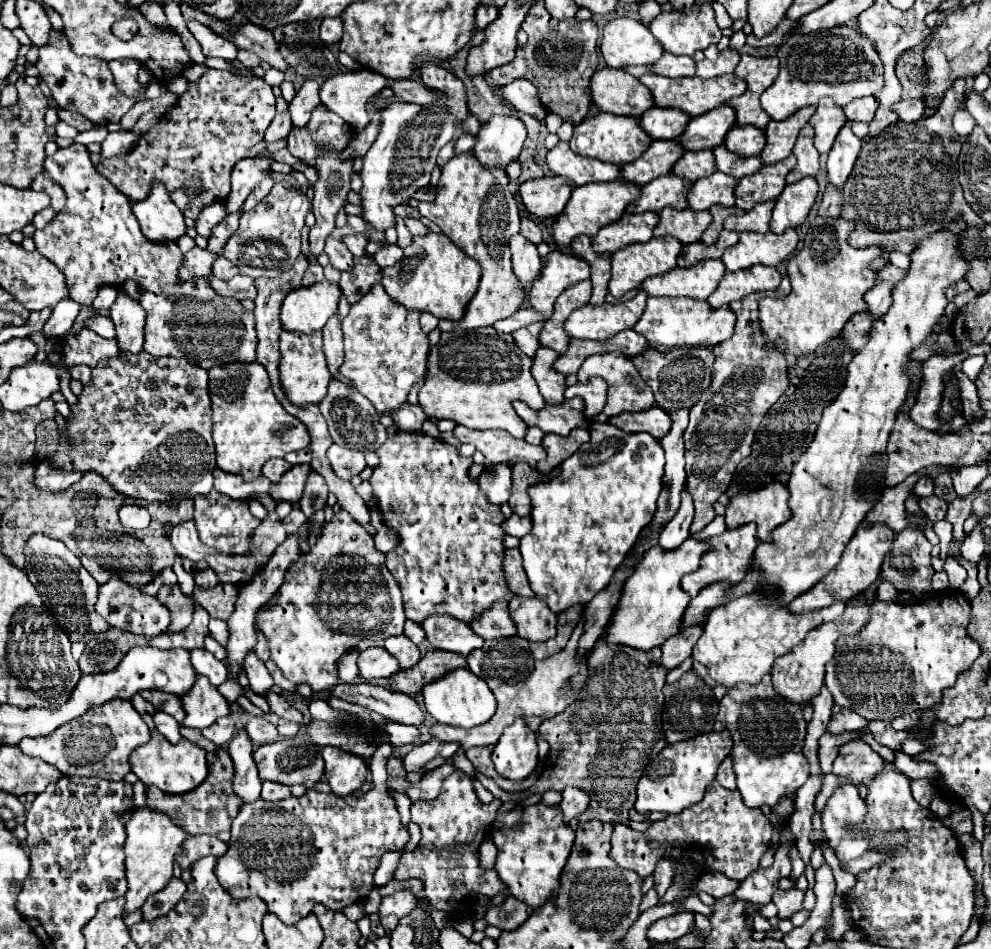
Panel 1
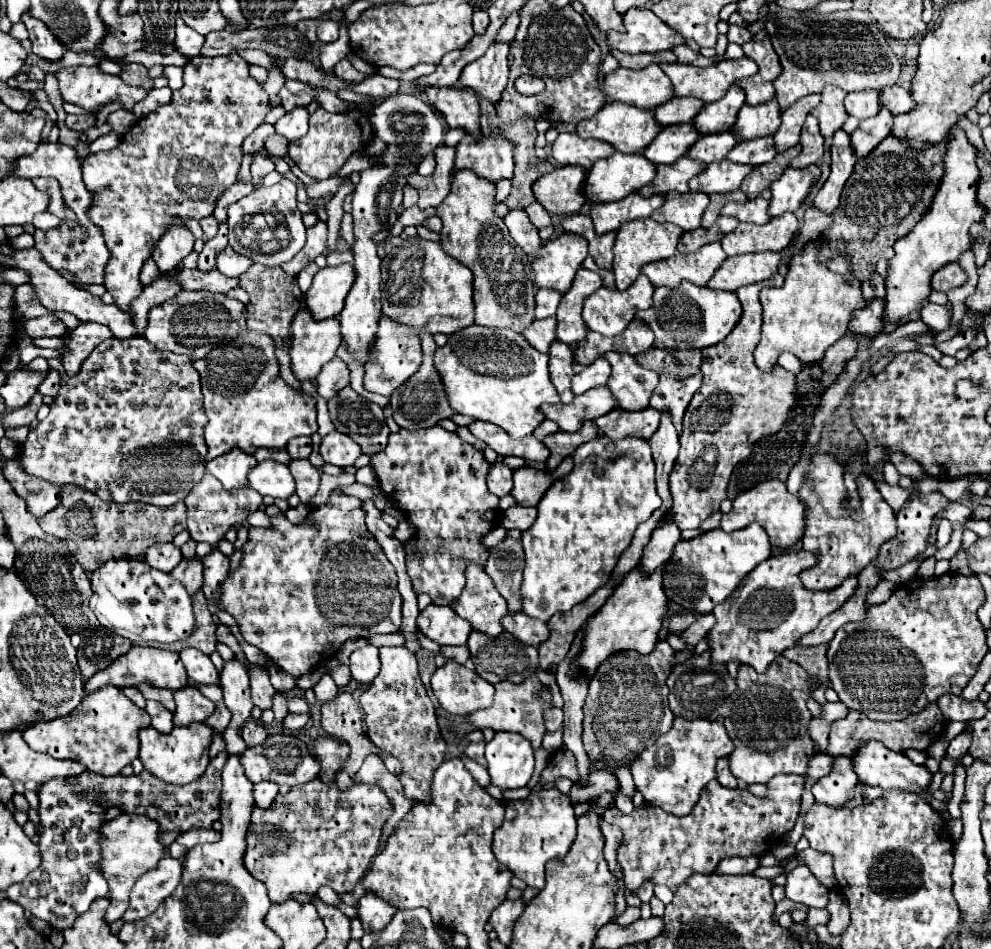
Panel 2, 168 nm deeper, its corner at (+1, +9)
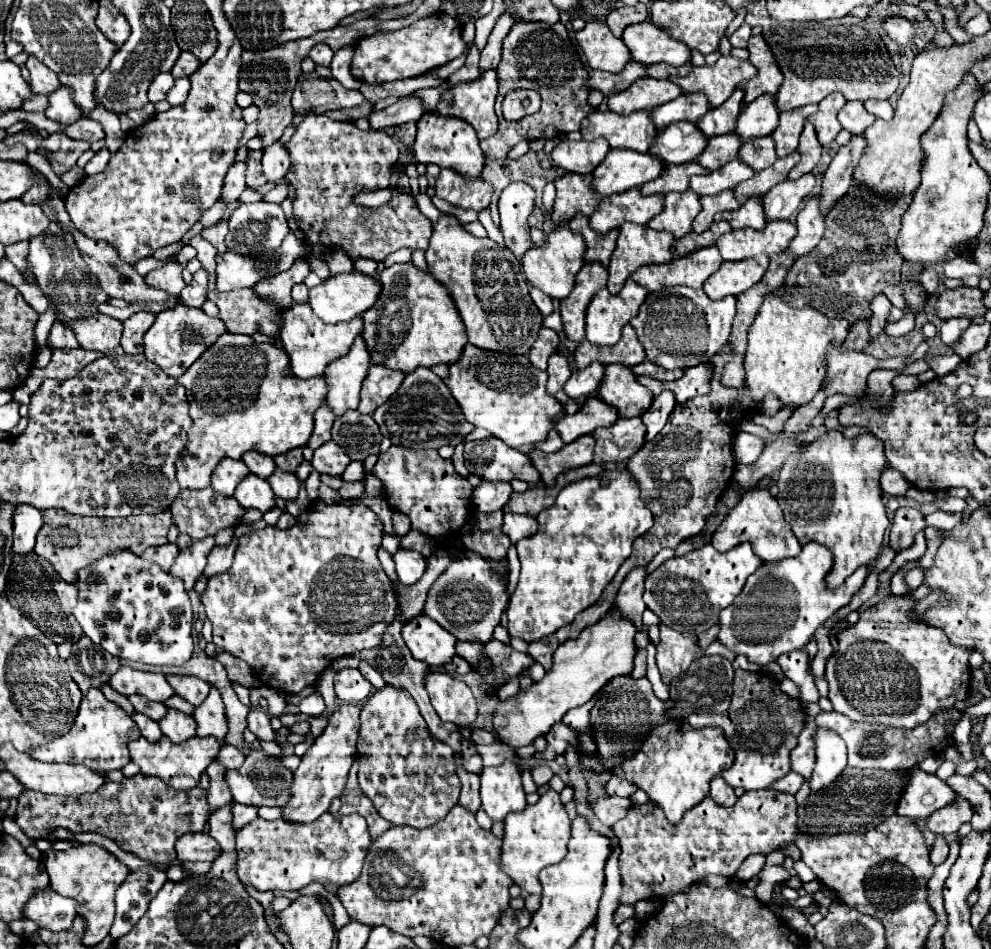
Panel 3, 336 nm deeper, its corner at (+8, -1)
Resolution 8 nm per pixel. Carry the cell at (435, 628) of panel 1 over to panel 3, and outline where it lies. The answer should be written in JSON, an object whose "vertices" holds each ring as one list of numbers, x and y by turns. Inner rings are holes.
{"vertices":[[418,615,402,629,402,637,414,659,424,661,430,667,442,667,456,655,456,637,440,629,436,621,426,615]]}

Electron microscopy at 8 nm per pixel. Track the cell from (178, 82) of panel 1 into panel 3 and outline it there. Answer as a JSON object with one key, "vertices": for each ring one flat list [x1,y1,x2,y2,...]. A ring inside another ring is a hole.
{"vertices":[[182,77,182,79,178,79,176,85,168,91,166,101,168,101,170,105,180,105,180,103,186,101,188,91,190,91,190,81,188,81,188,77]]}

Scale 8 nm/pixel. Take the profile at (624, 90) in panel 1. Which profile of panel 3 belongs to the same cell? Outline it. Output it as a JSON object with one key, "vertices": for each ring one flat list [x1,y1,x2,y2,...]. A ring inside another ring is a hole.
{"vertices":[[642,77,636,79,628,91,620,91,616,95,610,95,608,99,608,107,614,113,620,115,630,115,638,109,654,109,666,101,676,99,678,95,682,95,682,89,668,81,668,79,652,79,652,77]]}

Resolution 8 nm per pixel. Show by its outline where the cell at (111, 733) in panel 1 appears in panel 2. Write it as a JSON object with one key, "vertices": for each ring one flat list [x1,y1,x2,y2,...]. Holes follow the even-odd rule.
{"vertices":[[103,687,97,693,83,699,83,713,73,711,71,715,47,723,35,723,23,731,23,739,29,747,39,753,53,755,55,759,75,759,89,771,99,775,119,775,139,751,139,729,149,727,149,715,145,709,135,707,131,699,117,687]]}

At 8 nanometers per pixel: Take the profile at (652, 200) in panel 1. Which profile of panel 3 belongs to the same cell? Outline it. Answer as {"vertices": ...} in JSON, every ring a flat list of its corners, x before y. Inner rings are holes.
{"vertices":[[690,161,684,165,666,165,662,175,654,181,648,181,642,185,642,195,666,195,670,191,686,191,688,189,688,179,692,175,708,175,710,169,704,169,698,161]]}

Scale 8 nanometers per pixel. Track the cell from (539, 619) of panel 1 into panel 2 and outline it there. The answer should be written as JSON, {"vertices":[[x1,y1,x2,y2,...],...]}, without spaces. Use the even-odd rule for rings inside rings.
{"vertices":[[523,611,515,613,515,615,505,615,501,619,501,625,505,631,509,631,513,637,517,637,519,641,527,643,527,645,539,645,547,639,549,635,549,627,547,623,539,623,539,619,531,619,529,615,523,615]]}

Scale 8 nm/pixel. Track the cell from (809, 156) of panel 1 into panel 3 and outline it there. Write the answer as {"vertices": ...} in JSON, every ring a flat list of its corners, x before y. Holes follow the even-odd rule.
{"vertices":[[806,121,804,125,804,131,800,135,800,145,798,145,798,153,800,153,800,163,790,171,788,179,800,179,802,175,810,173,818,161,820,161,820,155,822,155,822,145,816,137,816,131,814,131,814,125,810,121]]}

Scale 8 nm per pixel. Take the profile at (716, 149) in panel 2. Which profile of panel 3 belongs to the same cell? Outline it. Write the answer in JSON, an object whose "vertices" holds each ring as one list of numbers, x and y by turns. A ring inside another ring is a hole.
{"vertices":[[728,133,726,137,712,137,712,141,708,141,708,147,704,149,704,153,698,157,698,163,708,167,710,171,720,169,722,165,726,165,728,161,738,157,738,147,742,145,740,137,736,137,736,133]]}

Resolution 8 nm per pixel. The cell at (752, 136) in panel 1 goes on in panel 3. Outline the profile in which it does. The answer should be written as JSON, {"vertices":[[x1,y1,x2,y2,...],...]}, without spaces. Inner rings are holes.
{"vertices":[[774,95,758,97,756,101,742,107,738,125,736,125,736,133,740,135,742,141,754,139,754,137,766,137,776,129,778,115,780,111,776,109]]}

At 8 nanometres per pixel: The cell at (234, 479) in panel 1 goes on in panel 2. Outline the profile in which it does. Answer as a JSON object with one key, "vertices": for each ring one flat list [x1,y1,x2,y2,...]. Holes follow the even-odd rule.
{"vertices":[[235,449,235,451,229,451,227,455,207,461,205,467,213,477,221,481,221,485,227,491,231,491,231,489,247,485,247,475,255,465,257,461,253,455,245,455,243,451]]}

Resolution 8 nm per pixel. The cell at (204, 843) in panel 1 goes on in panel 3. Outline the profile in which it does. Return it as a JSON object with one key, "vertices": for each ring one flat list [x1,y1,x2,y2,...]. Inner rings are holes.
{"vertices":[[188,833,176,841,180,861,214,861,220,855,220,845,208,833]]}

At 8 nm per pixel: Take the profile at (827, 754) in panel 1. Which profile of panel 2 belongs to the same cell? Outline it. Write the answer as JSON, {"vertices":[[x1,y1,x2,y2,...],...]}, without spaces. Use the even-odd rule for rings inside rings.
{"vertices":[[851,711,845,719,835,721,831,725,827,753,849,755,859,743,867,739,881,741,885,747,893,751,913,749,911,747,911,743,915,743,913,731,915,719,909,719,909,716,902,721,881,722,871,721,867,715,859,715,859,711]]}

